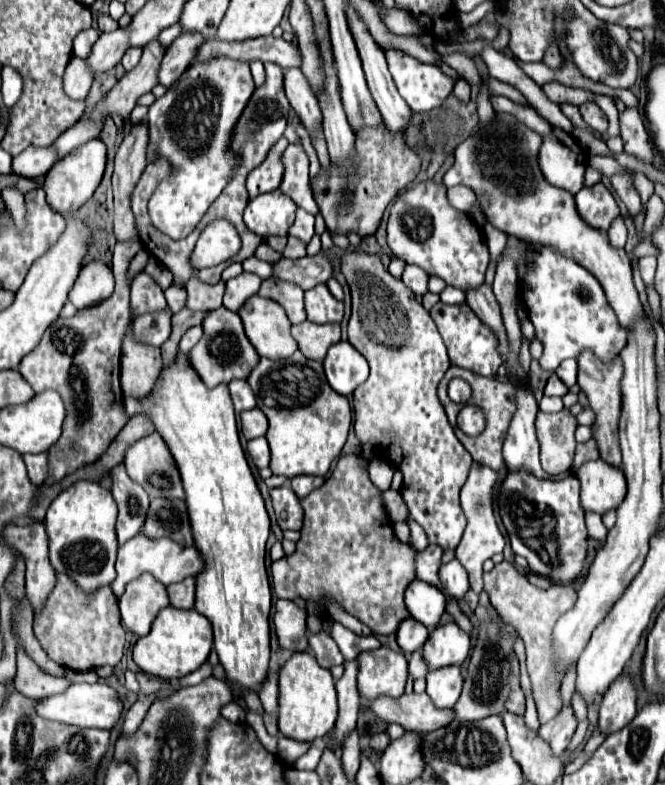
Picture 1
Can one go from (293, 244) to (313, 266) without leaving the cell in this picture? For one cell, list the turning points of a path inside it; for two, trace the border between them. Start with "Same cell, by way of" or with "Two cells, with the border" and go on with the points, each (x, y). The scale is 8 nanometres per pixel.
Two cells, with the border (283, 258), (296, 260), (307, 256)

